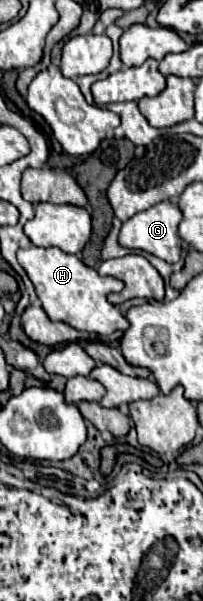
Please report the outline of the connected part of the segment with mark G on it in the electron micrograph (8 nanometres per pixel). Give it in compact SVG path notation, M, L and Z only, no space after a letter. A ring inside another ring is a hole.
M160 202L160 204L154 204L152 208L148 210L142 210L138 212L136 216L132 216L130 220L126 220L120 228L120 238L118 242L124 246L124 248L130 248L130 250L144 250L144 252L150 252L162 260L166 260L168 264L174 264L180 260L180 246L182 246L182 240L178 236L178 224L182 220L182 212L176 204L172 202Z

